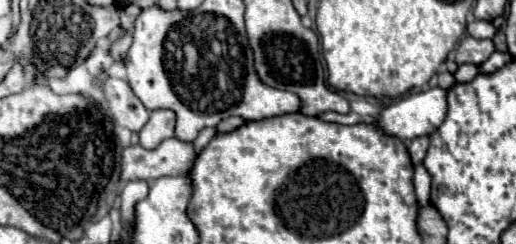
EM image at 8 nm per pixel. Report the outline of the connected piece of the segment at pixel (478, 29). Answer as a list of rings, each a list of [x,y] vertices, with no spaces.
[[[472,21],[468,23],[468,35],[476,39],[492,39],[496,29],[492,27],[490,21]]]

